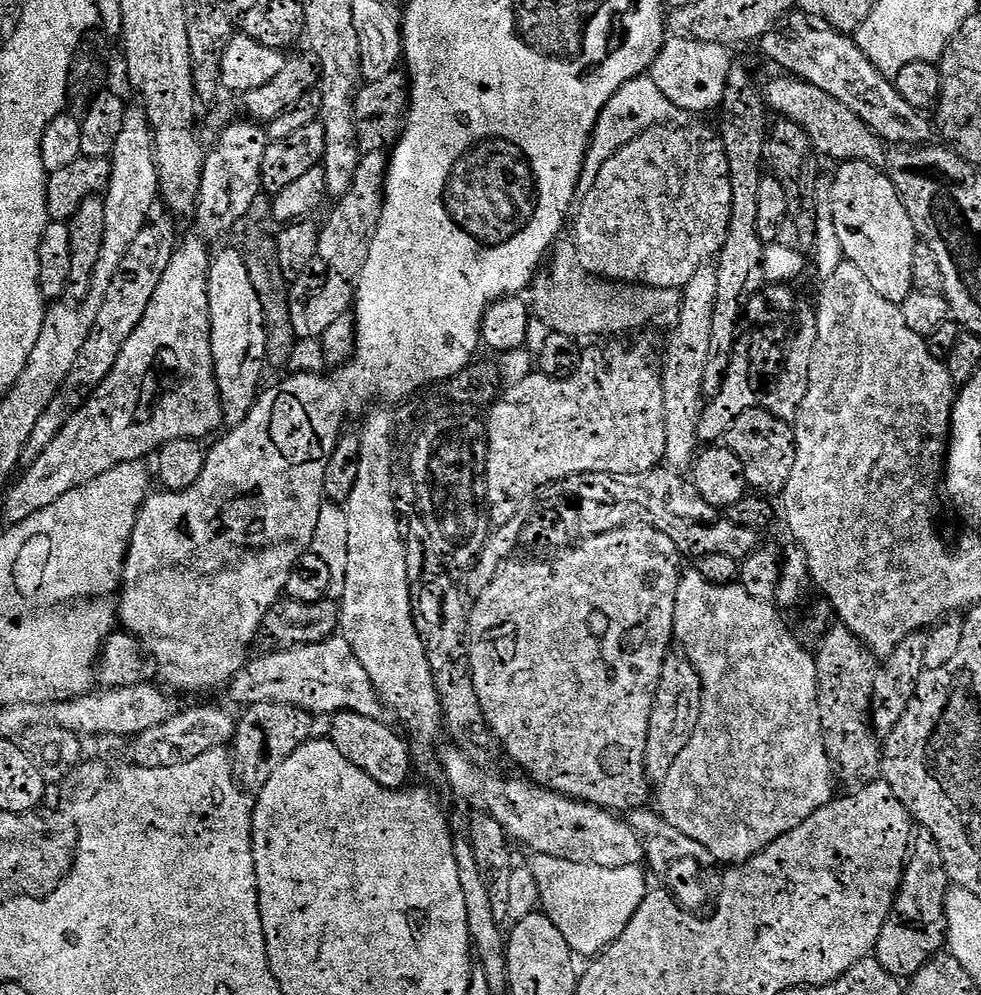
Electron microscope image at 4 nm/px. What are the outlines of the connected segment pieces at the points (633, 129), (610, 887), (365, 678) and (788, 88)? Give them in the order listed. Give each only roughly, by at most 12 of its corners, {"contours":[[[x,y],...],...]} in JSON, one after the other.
{"contours":[[[651,75],[606,102],[580,175],[594,186],[602,166],[678,109]],[[537,855],[539,907],[577,957],[612,945],[650,892],[640,866]],[[343,635],[253,655],[241,706],[313,714],[389,709]],[[791,74],[766,88],[835,162],[883,165],[886,144],[855,107]]]}

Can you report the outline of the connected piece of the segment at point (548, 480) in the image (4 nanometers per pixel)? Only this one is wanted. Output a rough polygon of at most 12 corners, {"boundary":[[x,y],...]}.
{"boundary":[[592,348],[492,415],[492,519],[665,459],[661,369]]}

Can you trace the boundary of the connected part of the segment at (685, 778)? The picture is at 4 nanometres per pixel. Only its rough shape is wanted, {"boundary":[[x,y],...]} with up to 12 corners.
{"boundary":[[680,578],[707,687],[664,821],[745,864],[834,799],[816,657]]}

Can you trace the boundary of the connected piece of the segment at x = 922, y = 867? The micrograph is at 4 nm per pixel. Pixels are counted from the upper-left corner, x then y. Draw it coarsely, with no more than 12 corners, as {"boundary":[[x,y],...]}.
{"boundary":[[920,835],[874,949],[911,978],[945,947],[950,877]]}

